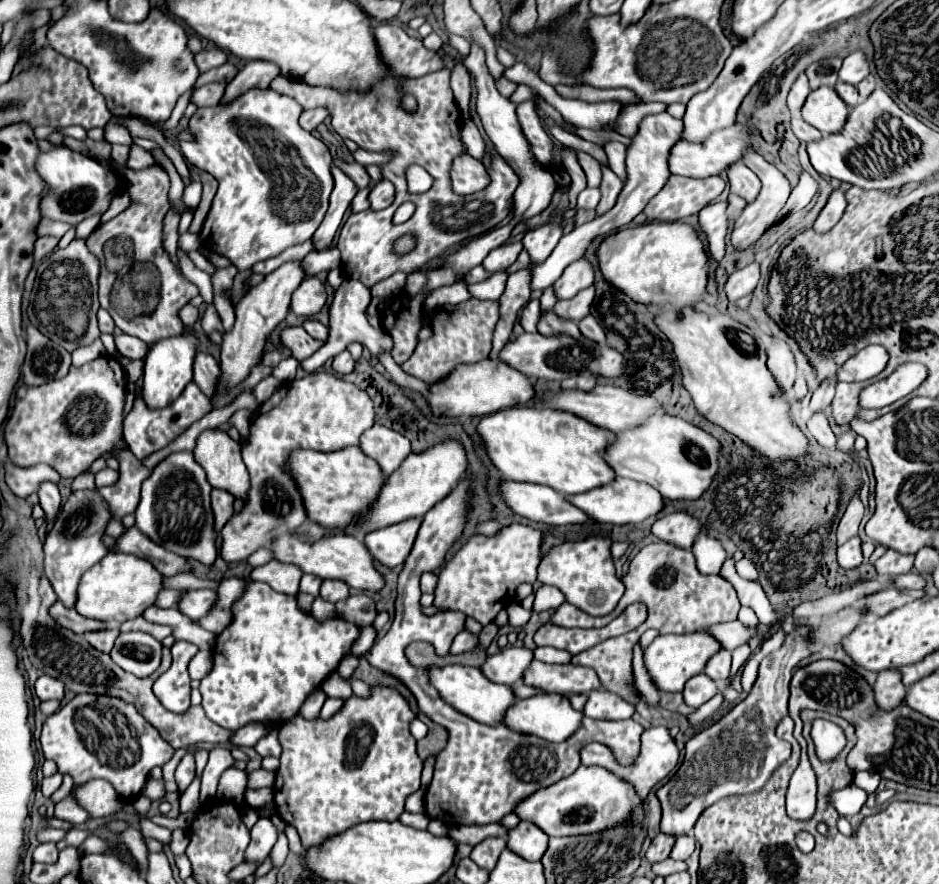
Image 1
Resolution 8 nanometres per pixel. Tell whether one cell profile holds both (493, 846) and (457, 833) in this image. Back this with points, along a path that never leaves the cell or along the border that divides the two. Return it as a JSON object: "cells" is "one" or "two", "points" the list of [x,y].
{"cells":"two","points":[[474,848],[476,845],[478,845],[478,843],[481,843],[482,841],[484,841],[484,839],[487,839],[488,837],[506,837]]}

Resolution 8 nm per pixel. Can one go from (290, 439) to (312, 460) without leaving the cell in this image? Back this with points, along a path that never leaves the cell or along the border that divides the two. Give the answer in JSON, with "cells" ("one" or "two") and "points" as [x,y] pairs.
{"cells":"two","points":[[302,499],[293,477],[285,470],[286,459],[288,459],[290,451],[294,451],[294,449],[311,449],[314,451],[332,452],[350,447]]}

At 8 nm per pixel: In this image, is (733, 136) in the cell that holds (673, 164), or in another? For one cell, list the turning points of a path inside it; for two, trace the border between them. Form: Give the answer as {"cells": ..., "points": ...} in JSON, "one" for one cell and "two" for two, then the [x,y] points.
{"cells":"one","points":[[681,162]]}

